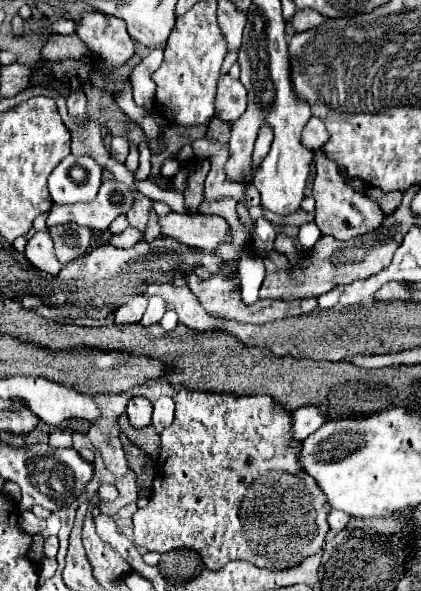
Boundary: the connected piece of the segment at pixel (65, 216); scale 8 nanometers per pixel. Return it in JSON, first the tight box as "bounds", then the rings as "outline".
{"bounds":[47,180,135,230],"outline":[[[105,180],[101,184],[101,190],[97,194],[97,200],[91,204],[71,204],[71,206],[53,206],[47,226],[65,224],[65,222],[77,222],[87,228],[107,230],[109,224],[131,210],[135,202],[133,190],[117,180]]]}

